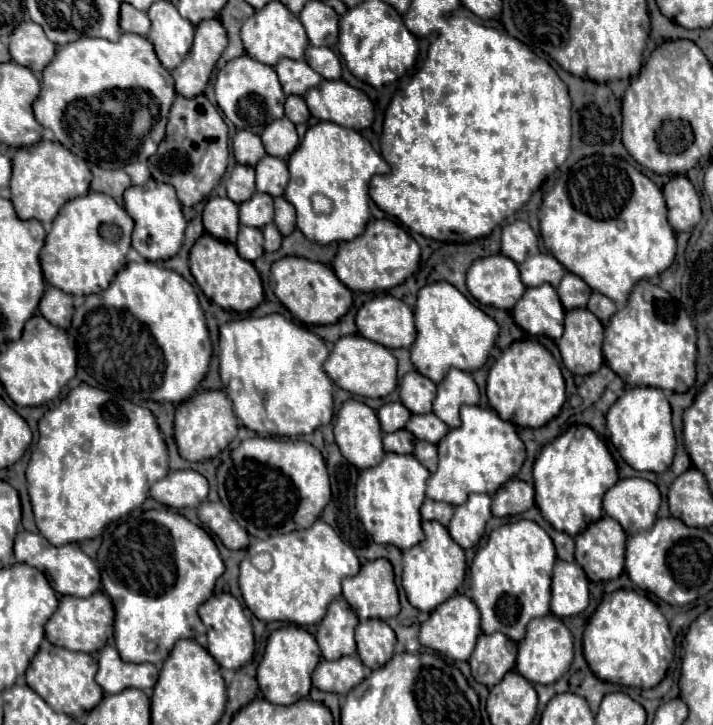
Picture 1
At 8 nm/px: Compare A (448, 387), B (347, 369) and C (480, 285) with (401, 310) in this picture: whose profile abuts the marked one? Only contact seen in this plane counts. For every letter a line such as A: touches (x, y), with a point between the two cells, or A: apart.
A: apart
B: touches (374, 341)
C: apart

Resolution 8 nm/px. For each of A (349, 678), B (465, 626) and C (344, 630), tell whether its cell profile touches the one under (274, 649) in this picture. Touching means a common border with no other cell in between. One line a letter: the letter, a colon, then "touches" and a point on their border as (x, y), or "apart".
A: touches (313, 672)
B: apart
C: touches (317, 644)

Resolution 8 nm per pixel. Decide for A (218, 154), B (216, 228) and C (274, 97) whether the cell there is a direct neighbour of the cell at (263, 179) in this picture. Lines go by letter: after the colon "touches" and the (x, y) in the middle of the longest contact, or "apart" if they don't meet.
A: apart
B: apart
C: apart

